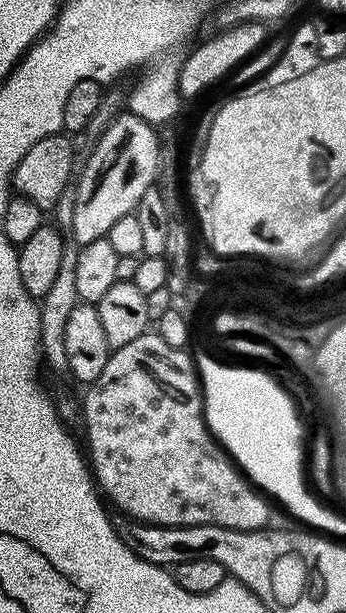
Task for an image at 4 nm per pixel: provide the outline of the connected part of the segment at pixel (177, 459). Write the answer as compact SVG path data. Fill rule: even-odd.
M158 333L142 335L137 337L137 341L129 341L129 345L114 348L109 361L105 361L105 369L101 369L101 377L94 379L86 388L87 396L82 396L81 399L81 420L83 419L83 427L87 430L87 447L85 443L85 451L89 456L89 466L93 472L98 490L108 500L111 498L115 502L115 507L119 510L119 513L122 513L128 519L138 519L141 523L155 523L158 527L221 525L222 527L241 529L242 531L264 530L270 524L267 522L271 519L272 504L256 490L251 480L240 472L235 460L223 450L219 440L212 435L211 428L207 426L199 372L196 370L196 364L193 362L192 356L187 356L186 353L186 350L167 345Z

